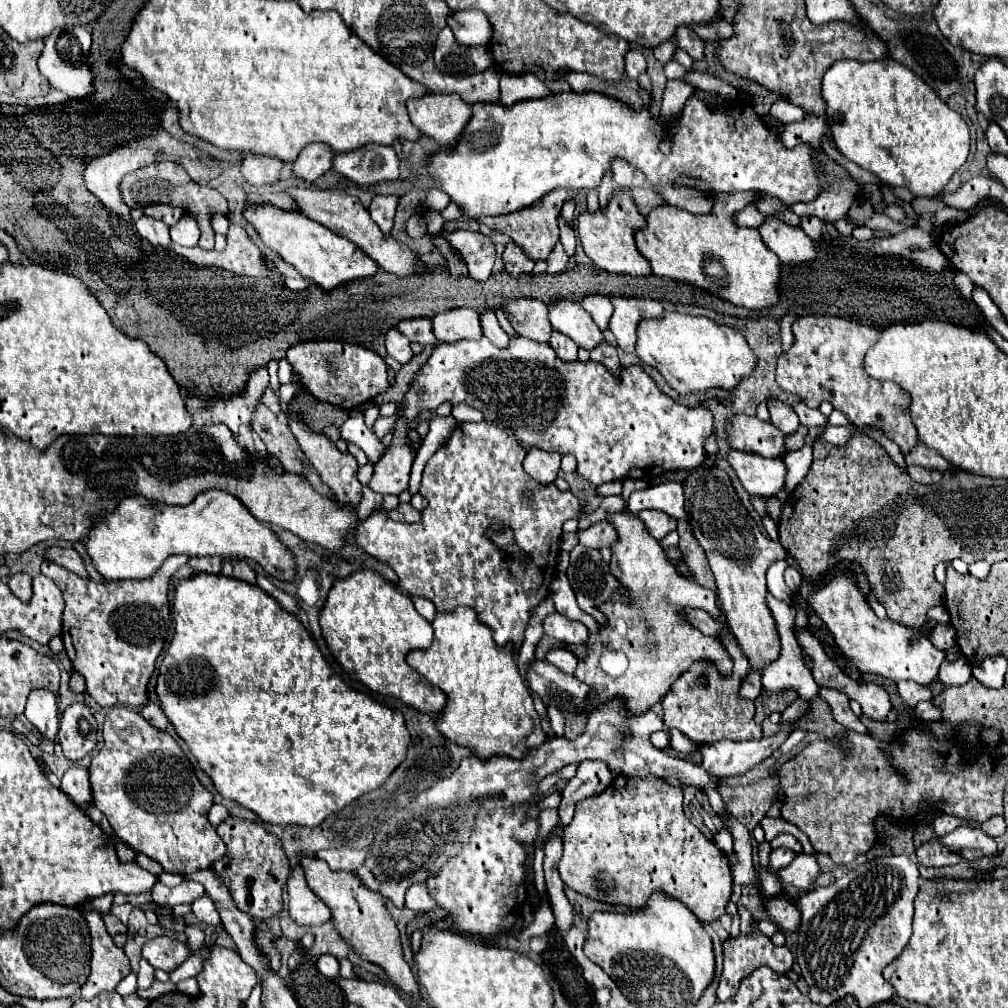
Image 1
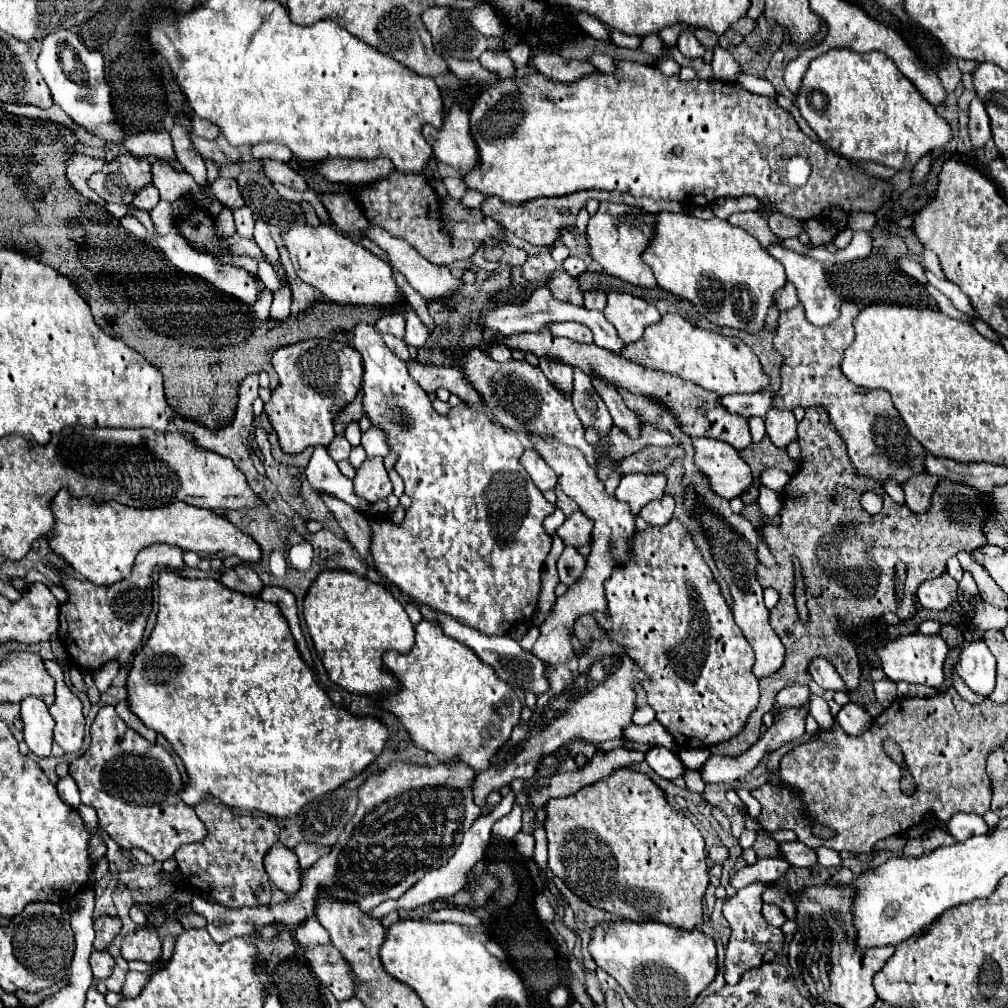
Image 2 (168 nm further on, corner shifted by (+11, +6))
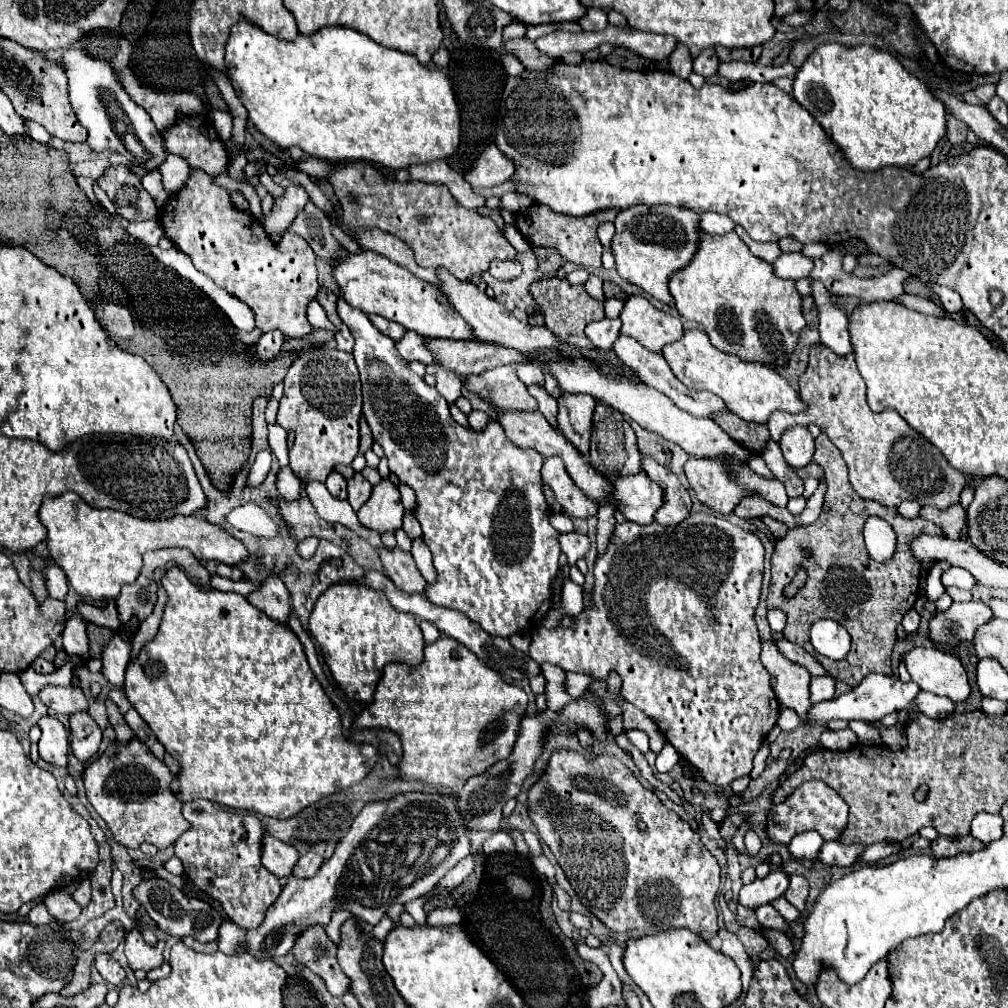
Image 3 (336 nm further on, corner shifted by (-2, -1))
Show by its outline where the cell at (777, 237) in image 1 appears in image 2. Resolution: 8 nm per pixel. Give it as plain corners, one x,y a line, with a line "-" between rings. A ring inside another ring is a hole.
770,246
768,248
768,254
774,256
786,270
786,276
788,276
788,282
792,282
798,290
798,298
806,310
806,318
810,324
814,326
826,326
826,324
832,324
838,316
840,316
840,298
836,296
836,292
832,290
830,282
826,280
826,272
824,272
824,266
822,262
816,262
812,258
806,258
798,252
792,252
792,250
784,250
782,246

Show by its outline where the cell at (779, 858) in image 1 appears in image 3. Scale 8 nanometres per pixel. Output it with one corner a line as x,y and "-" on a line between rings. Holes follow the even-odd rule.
837,841
831,843
823,843
821,851
819,851
819,861
825,865
835,865
835,867
849,867
855,863
857,855
863,851
861,845
841,845

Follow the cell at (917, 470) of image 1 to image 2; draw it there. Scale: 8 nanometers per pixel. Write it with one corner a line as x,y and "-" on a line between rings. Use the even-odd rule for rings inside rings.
922,474
922,476
916,476
910,482
906,482
902,486
904,494
906,494
906,506
916,514
926,512
930,508
936,484
938,484
938,478
930,476
930,474

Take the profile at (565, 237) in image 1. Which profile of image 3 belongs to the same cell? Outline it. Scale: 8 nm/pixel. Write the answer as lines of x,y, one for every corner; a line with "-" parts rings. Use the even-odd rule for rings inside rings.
591,275
591,277
587,279
587,283
585,283
585,291
587,291
587,293
593,297
593,299
603,301
605,297
603,297
603,289
601,289
601,285
603,285
603,281
601,281
599,277

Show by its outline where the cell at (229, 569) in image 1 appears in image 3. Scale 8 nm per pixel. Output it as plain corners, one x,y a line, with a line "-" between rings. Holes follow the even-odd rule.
269,575
259,589
247,595
247,601
267,613
273,621
287,623
291,605
289,605
289,591
277,575

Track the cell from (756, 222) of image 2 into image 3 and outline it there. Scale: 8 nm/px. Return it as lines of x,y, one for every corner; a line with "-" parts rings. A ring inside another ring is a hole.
739,225
735,226
734,231
746,243
746,245
748,245
751,253
757,255
757,257
763,257
763,261
773,263
775,259
781,257
783,251
779,249
779,245
777,245
775,241
769,241
769,243
757,243
757,241
753,241
753,239
747,235
747,231

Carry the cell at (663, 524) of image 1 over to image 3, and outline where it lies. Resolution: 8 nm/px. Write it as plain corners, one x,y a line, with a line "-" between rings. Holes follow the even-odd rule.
643,455
643,471
663,489
663,505
655,513
659,525
679,525
689,517
691,497
679,479
651,455

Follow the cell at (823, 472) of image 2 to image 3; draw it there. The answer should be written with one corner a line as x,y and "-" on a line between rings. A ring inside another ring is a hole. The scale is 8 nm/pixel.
825,433
815,439
813,461
819,463
827,473
825,503
815,523
789,529
787,535
775,543
775,551
771,555
771,587
767,595
767,607
785,611
787,627
783,635
791,643
801,645
807,653
817,657
831,677
845,681
855,689
871,673
883,673
887,677
891,675
891,649
897,639
895,629
903,615
913,609
919,593
921,567
919,559
911,555
911,539
923,533
943,535
943,531
941,527
935,527
935,523
927,523
921,517
905,519
895,507
861,499
847,479
847,465
843,463
839,449
827,439
-
869,515
883,517
897,533
897,551
893,559
885,563
873,561
865,549
863,525
-
799,567
805,567
809,577
793,597
787,597
783,591
793,581
-
819,619
833,619
849,631
851,651
845,659
827,659
811,647
809,629

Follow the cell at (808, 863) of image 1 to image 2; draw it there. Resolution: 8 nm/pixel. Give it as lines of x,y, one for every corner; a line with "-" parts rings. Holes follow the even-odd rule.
764,858
764,860
758,860
756,864
752,864
752,866
744,866
742,870
738,870
730,878
730,884
736,890
740,890
748,884
754,884
754,882
772,884
772,882
778,882
786,874
788,868
790,868
790,864
782,858

